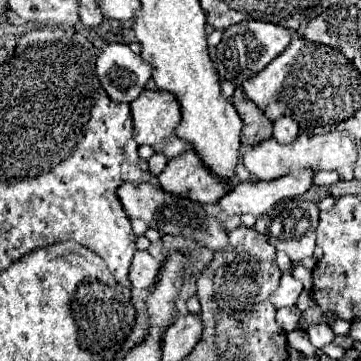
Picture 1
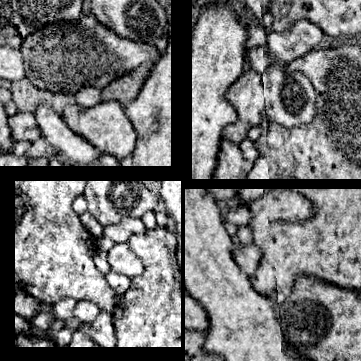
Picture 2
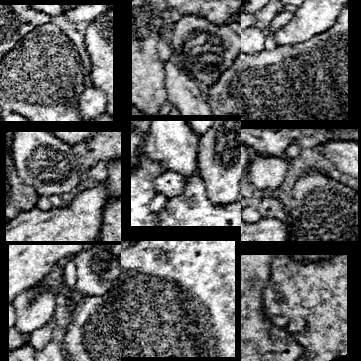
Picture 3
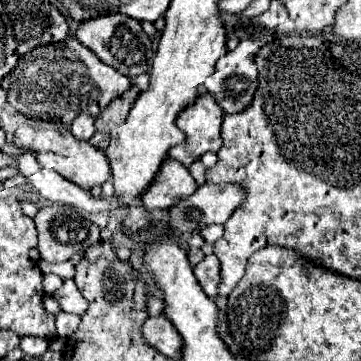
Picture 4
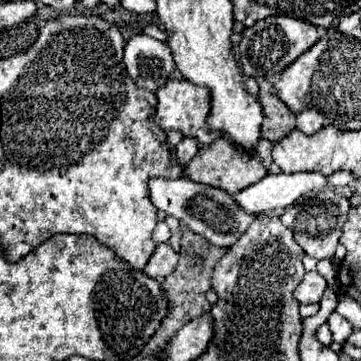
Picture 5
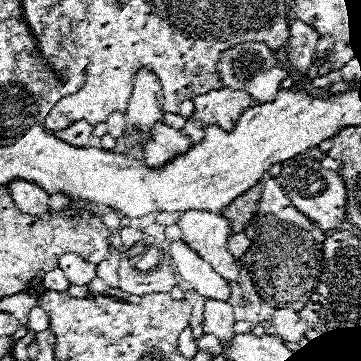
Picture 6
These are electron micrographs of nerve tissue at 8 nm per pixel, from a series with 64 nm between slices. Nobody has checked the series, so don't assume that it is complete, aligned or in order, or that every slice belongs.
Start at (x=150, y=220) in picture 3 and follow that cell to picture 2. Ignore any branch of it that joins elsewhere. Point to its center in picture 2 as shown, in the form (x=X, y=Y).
(x=247, y=95)

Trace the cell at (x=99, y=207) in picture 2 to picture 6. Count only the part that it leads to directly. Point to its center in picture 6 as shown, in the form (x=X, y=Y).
(x=144, y=269)

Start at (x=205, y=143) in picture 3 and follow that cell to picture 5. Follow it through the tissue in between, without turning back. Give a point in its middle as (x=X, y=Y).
(x=213, y=212)

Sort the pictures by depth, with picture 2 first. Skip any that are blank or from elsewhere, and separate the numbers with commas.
2, 6, 4, 1, 5, 3

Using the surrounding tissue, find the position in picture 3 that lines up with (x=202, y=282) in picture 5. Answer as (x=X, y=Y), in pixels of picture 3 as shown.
(x=283, y=160)

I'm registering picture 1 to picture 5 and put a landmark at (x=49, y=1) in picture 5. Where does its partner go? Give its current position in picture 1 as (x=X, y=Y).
(x=21, y=13)

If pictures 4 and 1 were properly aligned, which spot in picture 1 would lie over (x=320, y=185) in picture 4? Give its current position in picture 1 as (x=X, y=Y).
(x=32, y=180)

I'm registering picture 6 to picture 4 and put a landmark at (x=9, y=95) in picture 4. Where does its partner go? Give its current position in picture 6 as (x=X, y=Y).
(x=284, y=308)

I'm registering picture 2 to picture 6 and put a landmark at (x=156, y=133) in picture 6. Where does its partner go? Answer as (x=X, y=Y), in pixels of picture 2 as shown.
(x=237, y=168)

